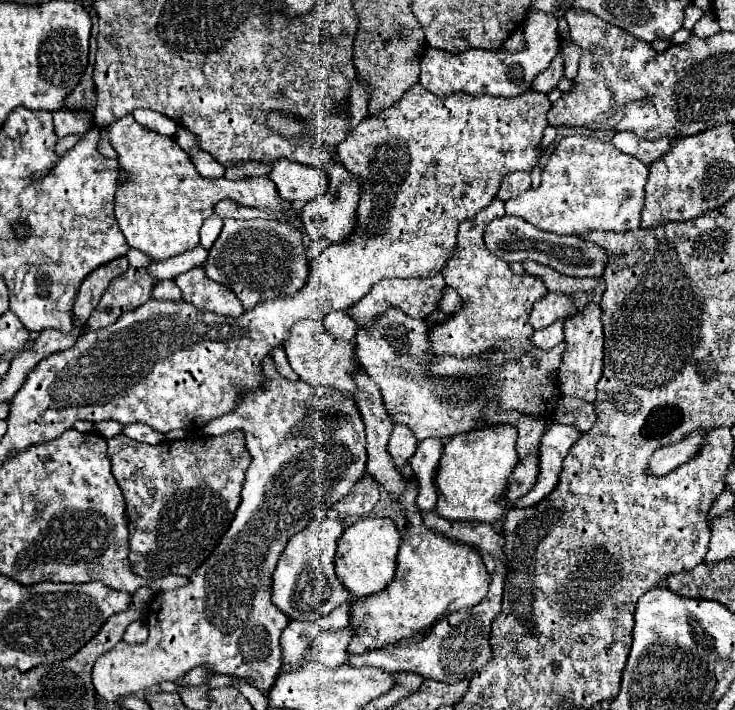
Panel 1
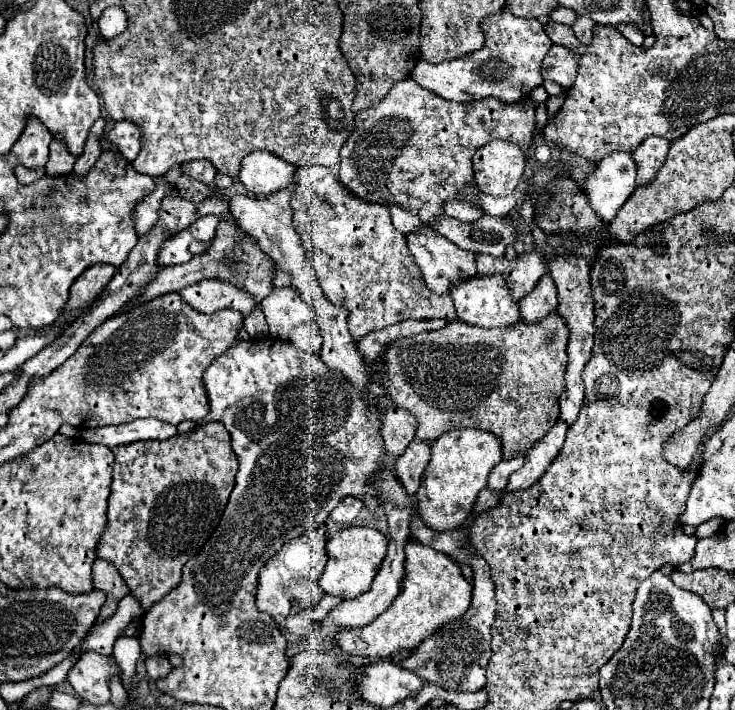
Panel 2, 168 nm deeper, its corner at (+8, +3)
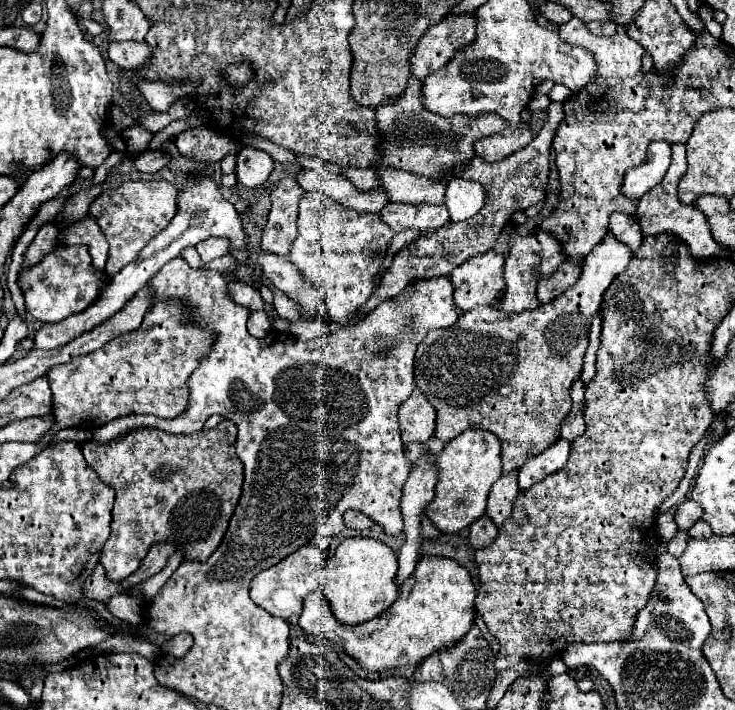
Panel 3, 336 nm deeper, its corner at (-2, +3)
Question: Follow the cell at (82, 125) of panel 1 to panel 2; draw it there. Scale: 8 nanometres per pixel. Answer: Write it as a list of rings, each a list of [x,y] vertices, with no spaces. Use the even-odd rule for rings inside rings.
[[[52,141],[50,143],[50,161],[46,165],[46,175],[48,177],[58,177],[58,175],[68,175],[74,167],[74,157],[64,149],[62,141]]]

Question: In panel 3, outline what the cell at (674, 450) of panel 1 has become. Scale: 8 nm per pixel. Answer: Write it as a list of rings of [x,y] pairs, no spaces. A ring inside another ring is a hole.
[[[672,508],[667,512],[661,513],[656,519],[656,524],[658,525],[656,531],[660,539],[664,542],[669,542],[678,531],[674,520],[675,510],[676,508]]]

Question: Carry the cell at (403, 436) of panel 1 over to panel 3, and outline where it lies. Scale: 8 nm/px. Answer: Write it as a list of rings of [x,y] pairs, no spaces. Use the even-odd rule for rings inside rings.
[[[414,389],[410,399],[400,405],[398,419],[404,445],[414,441],[428,441],[434,435],[436,411],[418,389]]]

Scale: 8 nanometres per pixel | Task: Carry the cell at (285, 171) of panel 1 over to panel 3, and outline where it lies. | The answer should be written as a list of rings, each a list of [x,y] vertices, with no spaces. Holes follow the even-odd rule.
[[[246,147],[238,153],[236,177],[244,187],[260,189],[272,175],[272,171],[274,171],[274,159],[266,151]]]

